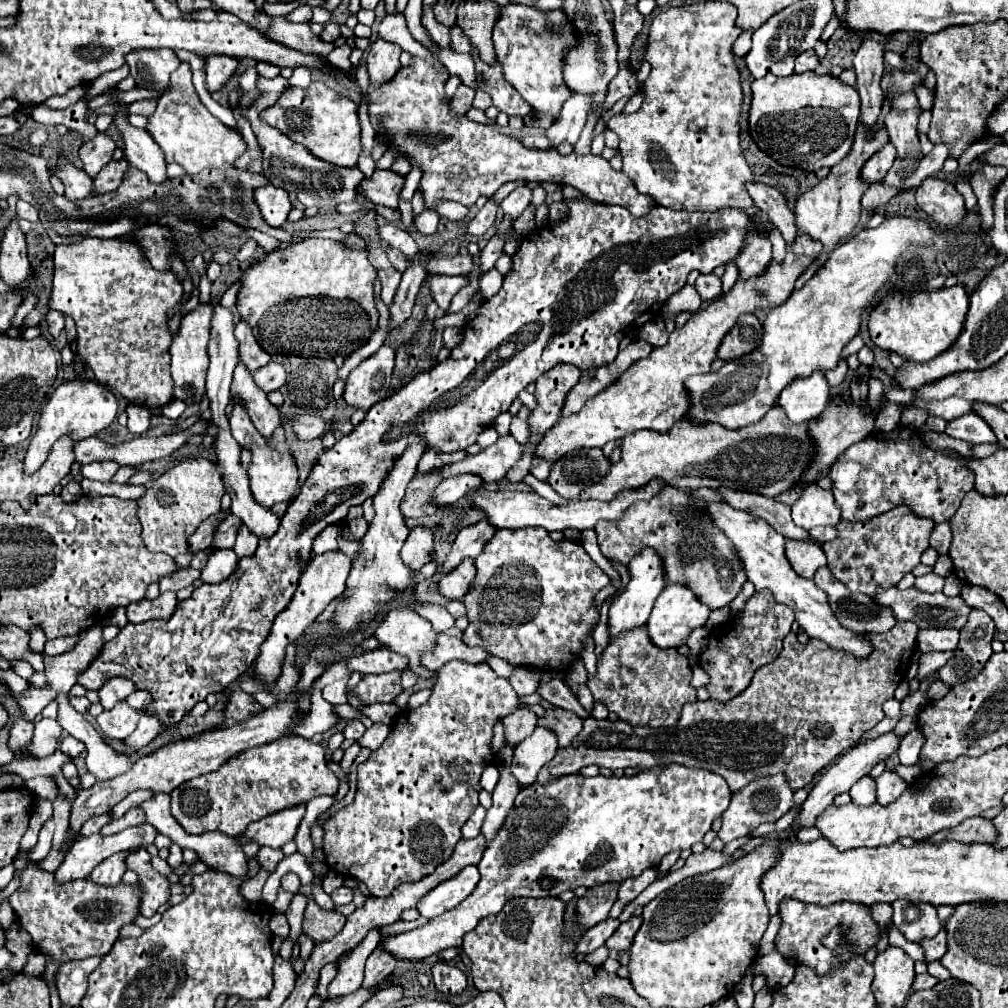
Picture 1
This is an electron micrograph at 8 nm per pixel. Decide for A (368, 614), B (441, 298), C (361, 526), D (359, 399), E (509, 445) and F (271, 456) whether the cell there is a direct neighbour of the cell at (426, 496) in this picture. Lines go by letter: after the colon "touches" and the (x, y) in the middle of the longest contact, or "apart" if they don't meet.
A: touches (403, 497)
B: apart
C: apart
D: apart
E: touches (441, 471)
F: apart

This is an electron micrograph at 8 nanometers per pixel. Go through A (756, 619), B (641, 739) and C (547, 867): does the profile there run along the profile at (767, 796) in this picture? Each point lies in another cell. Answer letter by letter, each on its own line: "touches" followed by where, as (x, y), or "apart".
A: apart
B: touches (766, 776)
C: touches (727, 806)

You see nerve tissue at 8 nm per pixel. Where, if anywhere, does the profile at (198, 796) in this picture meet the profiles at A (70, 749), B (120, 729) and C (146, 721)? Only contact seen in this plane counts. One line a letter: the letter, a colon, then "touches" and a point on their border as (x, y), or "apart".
A: apart
B: apart
C: apart

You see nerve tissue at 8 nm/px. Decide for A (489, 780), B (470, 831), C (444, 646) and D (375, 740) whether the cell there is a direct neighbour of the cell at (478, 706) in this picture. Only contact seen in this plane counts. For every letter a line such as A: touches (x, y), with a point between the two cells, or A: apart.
A: touches (482, 774)
B: touches (467, 820)
C: touches (461, 661)
D: touches (383, 741)

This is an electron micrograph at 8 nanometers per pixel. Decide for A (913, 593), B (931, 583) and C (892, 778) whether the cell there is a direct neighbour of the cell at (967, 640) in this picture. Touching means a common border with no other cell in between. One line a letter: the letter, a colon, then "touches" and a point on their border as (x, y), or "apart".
A: touches (966, 618)
B: apart
C: apart

